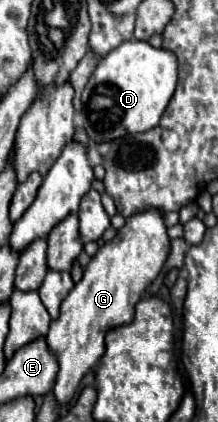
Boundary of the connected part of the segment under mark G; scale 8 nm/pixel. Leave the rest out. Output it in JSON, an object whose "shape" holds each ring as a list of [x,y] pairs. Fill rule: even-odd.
{"shape":[[[154,207],[126,217],[126,223],[124,223],[122,229],[118,229],[116,237],[112,241],[106,241],[102,247],[98,247],[96,255],[86,265],[82,279],[74,285],[74,289],[62,301],[60,317],[50,323],[50,331],[46,335],[48,347],[56,353],[58,365],[60,365],[56,385],[54,385],[56,399],[60,399],[60,403],[68,403],[72,399],[76,387],[80,384],[80,379],[104,355],[104,335],[106,335],[106,331],[114,329],[114,327],[120,327],[120,325],[128,325],[134,319],[134,305],[140,301],[146,287],[160,273],[164,261],[168,259],[168,253],[170,253],[170,237],[168,237],[168,231],[166,231],[164,213],[160,209],[154,209]]]}

